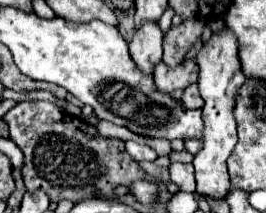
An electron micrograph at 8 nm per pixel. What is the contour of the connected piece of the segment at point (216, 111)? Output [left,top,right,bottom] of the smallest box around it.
[194,29,246,197]

